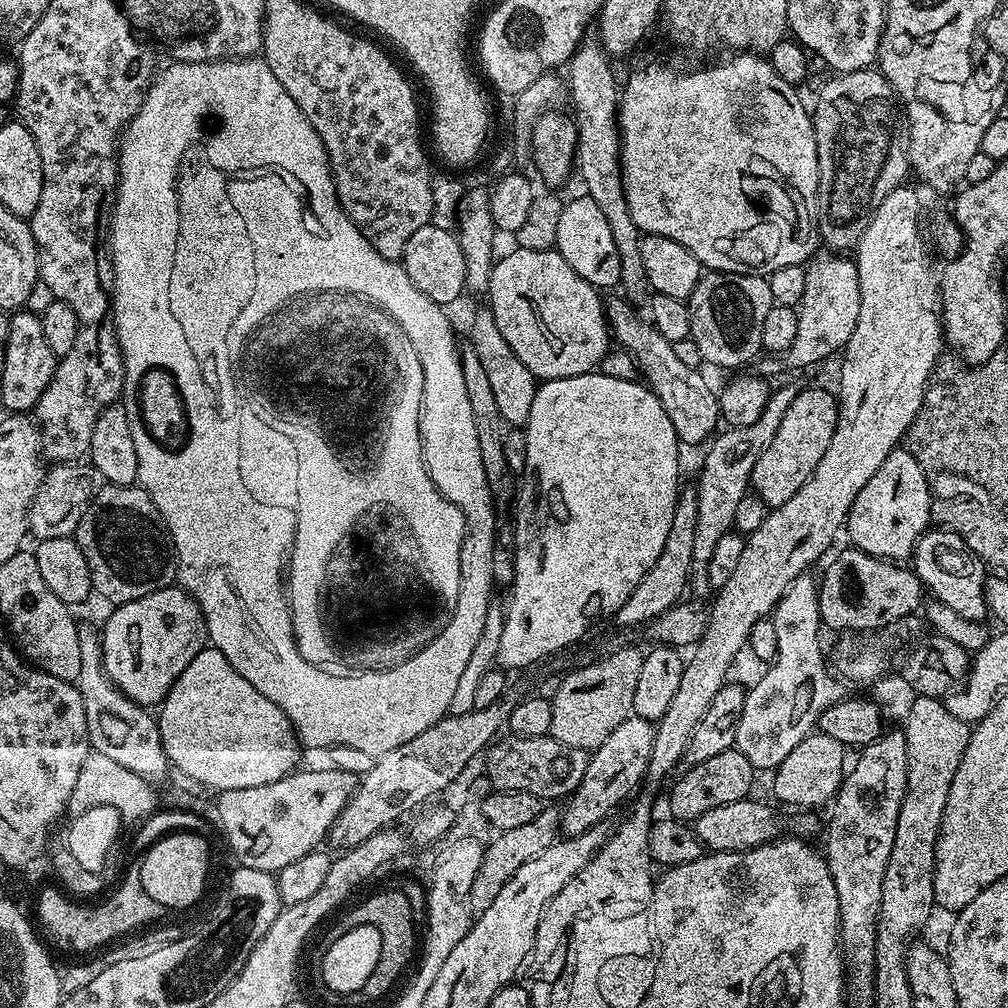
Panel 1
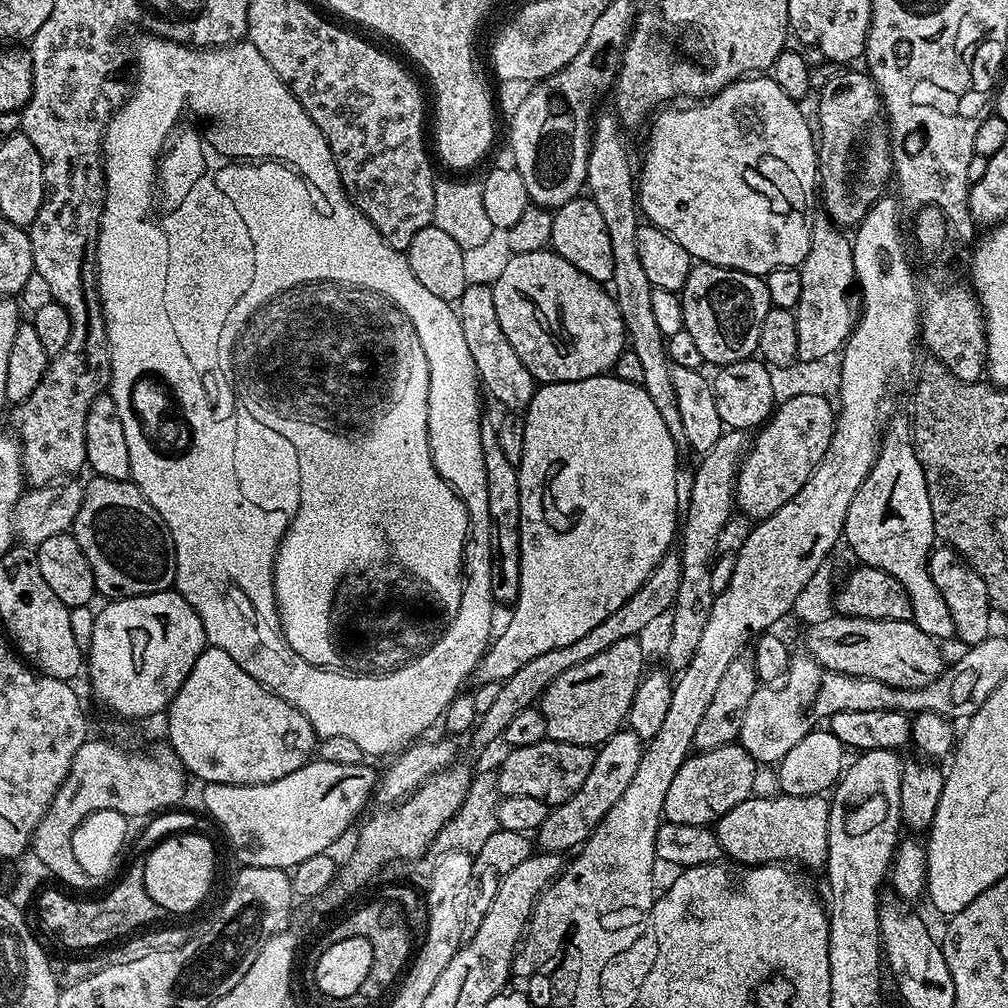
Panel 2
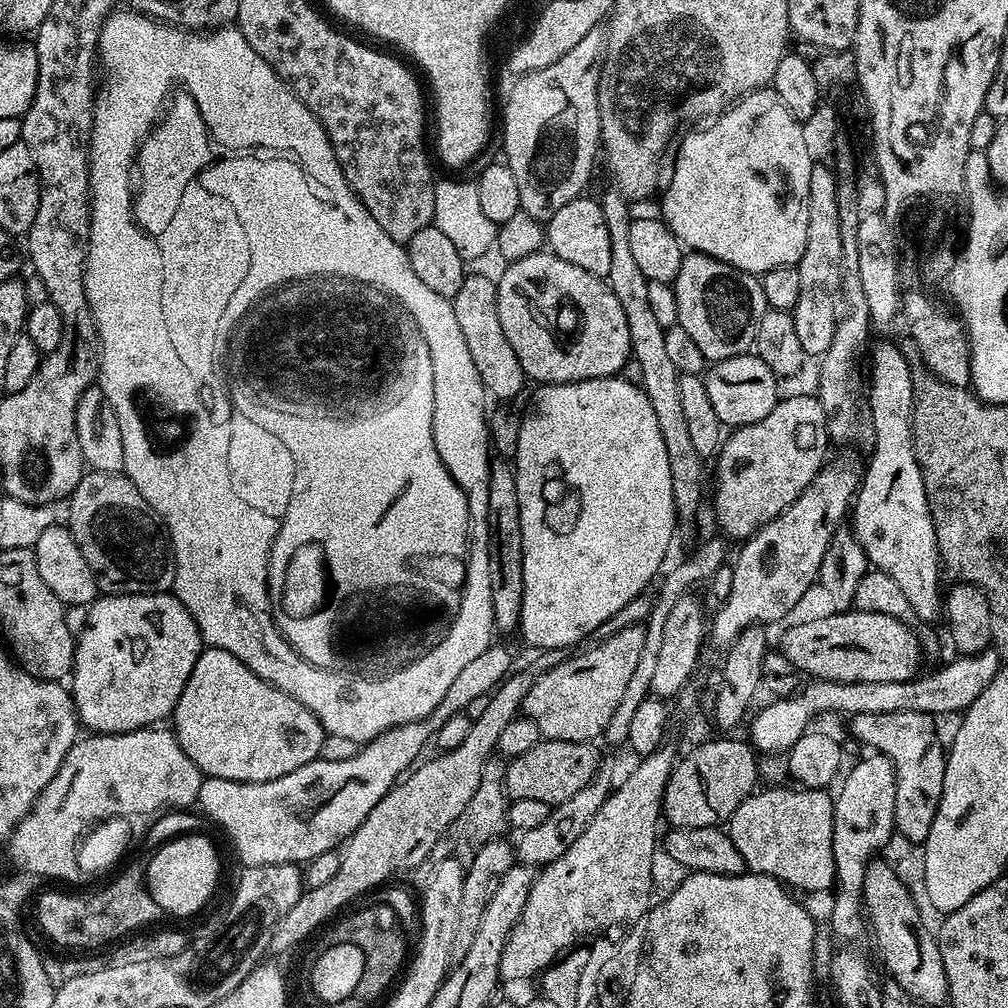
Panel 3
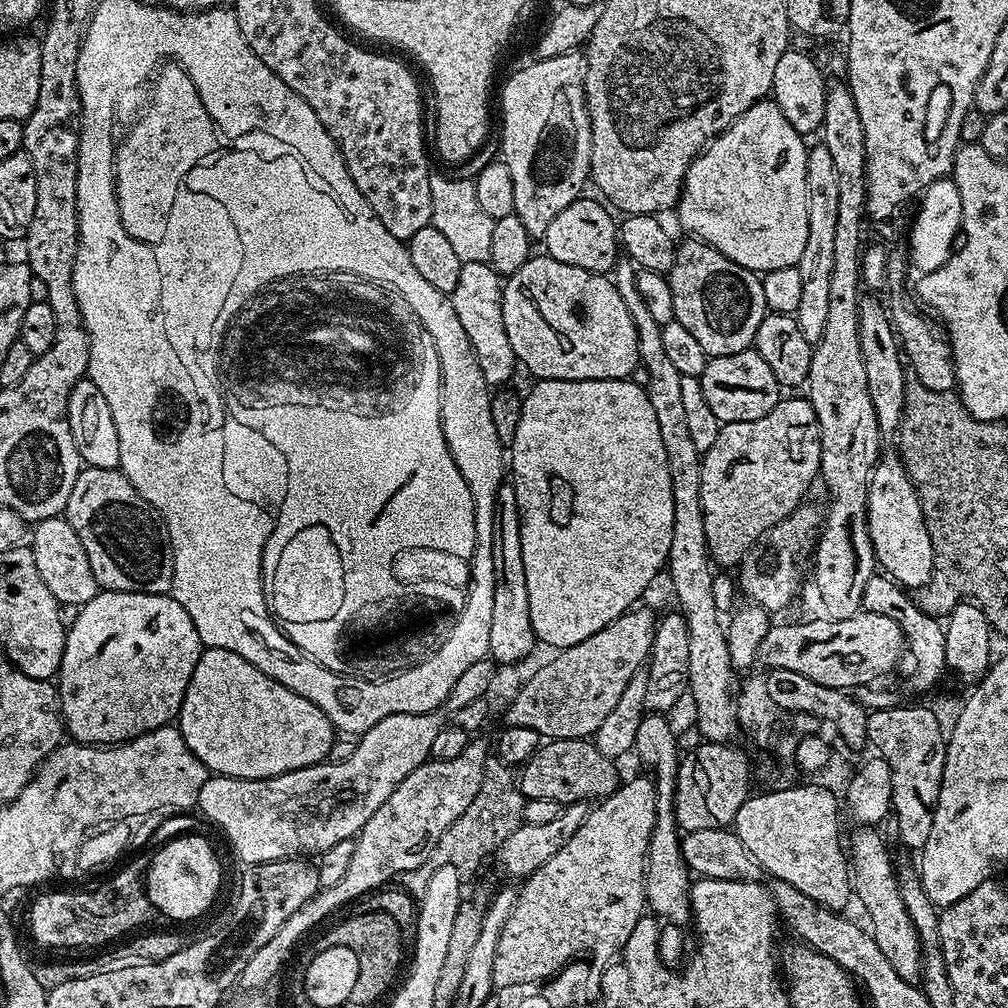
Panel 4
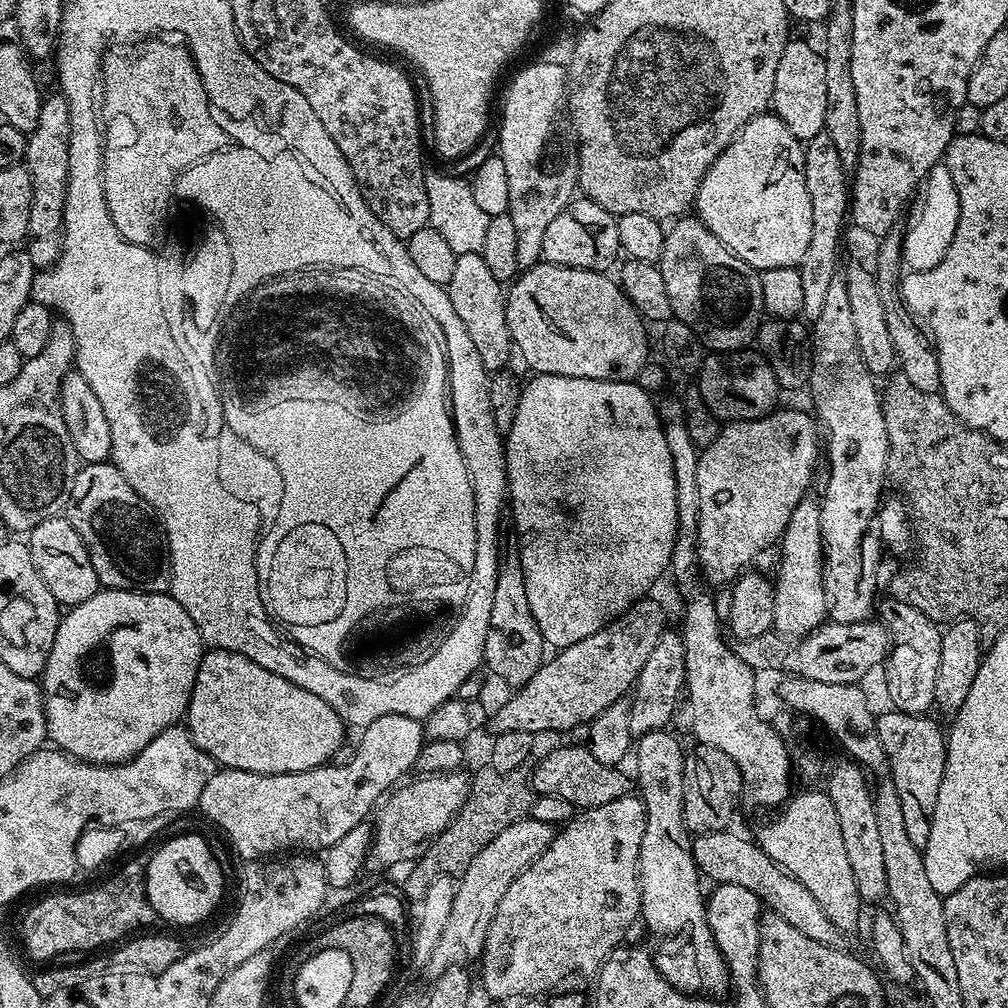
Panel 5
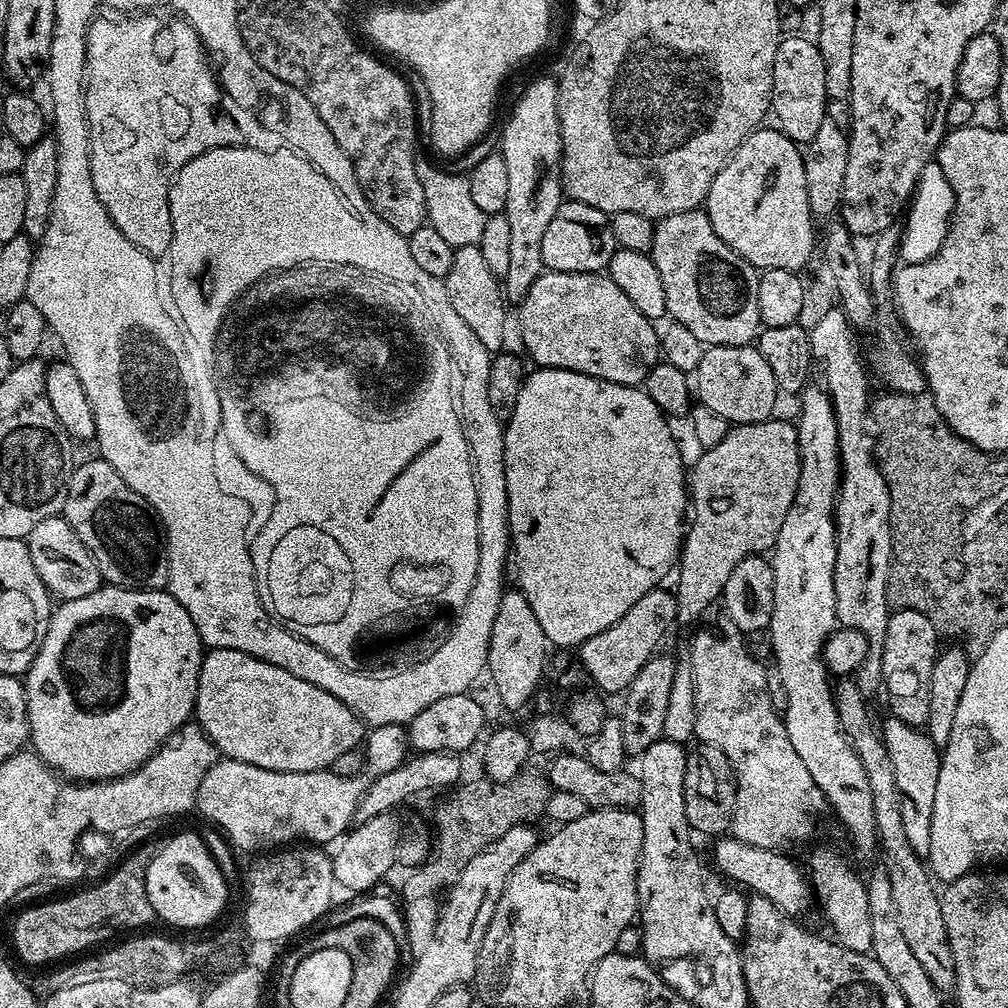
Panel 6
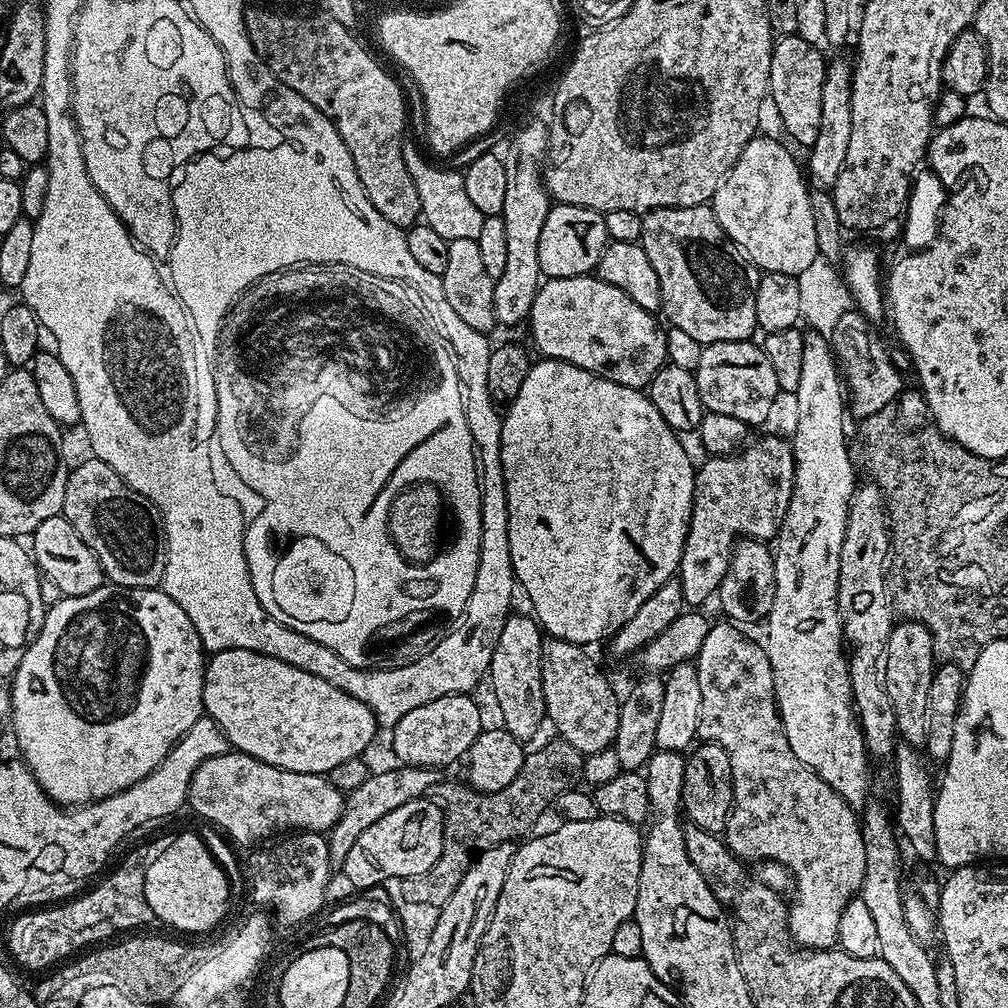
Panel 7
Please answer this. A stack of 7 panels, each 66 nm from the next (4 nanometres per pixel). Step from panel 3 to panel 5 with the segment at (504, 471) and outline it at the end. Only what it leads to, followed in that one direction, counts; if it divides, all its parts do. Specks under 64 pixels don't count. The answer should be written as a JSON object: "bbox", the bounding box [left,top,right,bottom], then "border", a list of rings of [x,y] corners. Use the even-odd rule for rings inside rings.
{"bbox":[483,543,546,686],"border":[[[505,543],[498,557],[498,578],[494,582],[494,606],[490,606],[490,626],[486,626],[483,667],[511,686],[530,682],[546,659],[546,645],[534,622],[530,601],[526,599],[526,578],[522,574],[520,549]]]}

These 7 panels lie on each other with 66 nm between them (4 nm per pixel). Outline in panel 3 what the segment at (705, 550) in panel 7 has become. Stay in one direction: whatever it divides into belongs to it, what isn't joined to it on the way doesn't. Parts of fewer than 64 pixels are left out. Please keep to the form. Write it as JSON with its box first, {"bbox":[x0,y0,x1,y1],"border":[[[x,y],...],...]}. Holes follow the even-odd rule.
{"bbox":[712,395,830,542],"border":[[[819,395],[788,396],[777,399],[774,410],[753,424],[731,429],[726,439],[721,443],[716,463],[716,497],[712,504],[716,507],[716,524],[723,535],[732,542],[743,542],[748,537],[770,523],[790,502],[794,502],[810,486],[826,463],[829,455],[830,441],[828,438],[828,419],[826,410],[822,410]]]}

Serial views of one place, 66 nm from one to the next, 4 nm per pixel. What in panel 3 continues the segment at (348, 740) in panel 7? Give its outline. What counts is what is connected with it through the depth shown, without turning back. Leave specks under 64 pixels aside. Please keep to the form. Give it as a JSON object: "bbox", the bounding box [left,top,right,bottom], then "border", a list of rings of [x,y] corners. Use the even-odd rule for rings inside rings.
{"bbox":[174,646,326,784],"border":[[[211,646],[201,651],[198,662],[194,662],[194,670],[190,670],[186,690],[182,690],[182,698],[178,698],[175,720],[174,731],[182,750],[186,750],[188,757],[199,766],[205,777],[217,776],[246,784],[261,784],[282,778],[298,770],[298,766],[306,766],[319,757],[326,735],[316,715],[306,710],[302,702],[258,678],[258,674],[234,658],[234,654]]]}

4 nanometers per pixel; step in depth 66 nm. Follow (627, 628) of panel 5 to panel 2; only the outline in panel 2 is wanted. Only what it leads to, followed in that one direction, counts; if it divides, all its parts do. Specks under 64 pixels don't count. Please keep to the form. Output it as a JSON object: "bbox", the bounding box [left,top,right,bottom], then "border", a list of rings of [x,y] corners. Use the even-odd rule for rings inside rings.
{"bbox":[539,637,646,746],"border":[[[637,637],[622,638],[622,642],[614,642],[610,650],[602,650],[602,654],[594,654],[594,658],[586,658],[586,662],[578,662],[578,666],[570,666],[566,674],[558,674],[554,682],[545,688],[539,701],[540,712],[546,718],[546,734],[549,740],[566,742],[567,744],[587,744],[599,746],[610,739],[614,733],[625,727],[630,710],[630,702],[634,702],[634,694],[638,690],[646,671],[642,656],[642,646]]]}

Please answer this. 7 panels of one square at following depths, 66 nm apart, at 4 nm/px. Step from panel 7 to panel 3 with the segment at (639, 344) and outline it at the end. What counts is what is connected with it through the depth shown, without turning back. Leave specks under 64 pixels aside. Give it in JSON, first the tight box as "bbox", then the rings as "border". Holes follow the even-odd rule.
{"bbox":[496,250,632,385],"border":[[[541,250],[530,254],[530,258],[513,260],[507,265],[508,268],[496,280],[496,297],[498,298],[498,318],[502,321],[502,331],[506,333],[506,339],[510,346],[514,346],[514,354],[518,354],[518,362],[522,362],[522,370],[529,381],[537,380],[537,385],[546,384],[573,384],[579,380],[606,380],[623,373],[624,367],[632,354],[630,346],[630,326],[626,326],[626,313],[614,298],[614,290],[609,286],[607,279],[603,276],[590,274],[590,270],[582,270],[578,266],[558,258],[551,250]]]}

